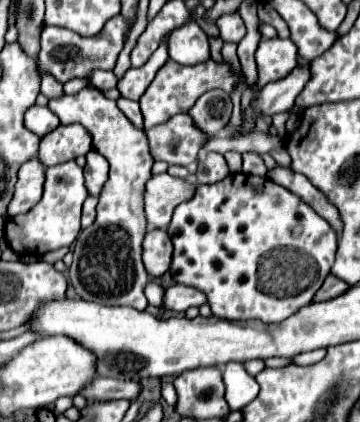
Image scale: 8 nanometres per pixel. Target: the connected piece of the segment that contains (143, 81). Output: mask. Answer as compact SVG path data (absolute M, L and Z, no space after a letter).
M171 32L166 34L162 39L162 42L158 46L158 50L152 54L152 58L140 68L132 68L132 70L126 70L126 74L118 80L118 90L120 90L120 96L122 98L128 98L128 100L138 100L144 90L148 88L148 84L152 82L152 78L156 76L156 72L166 64L168 60L167 40Z

